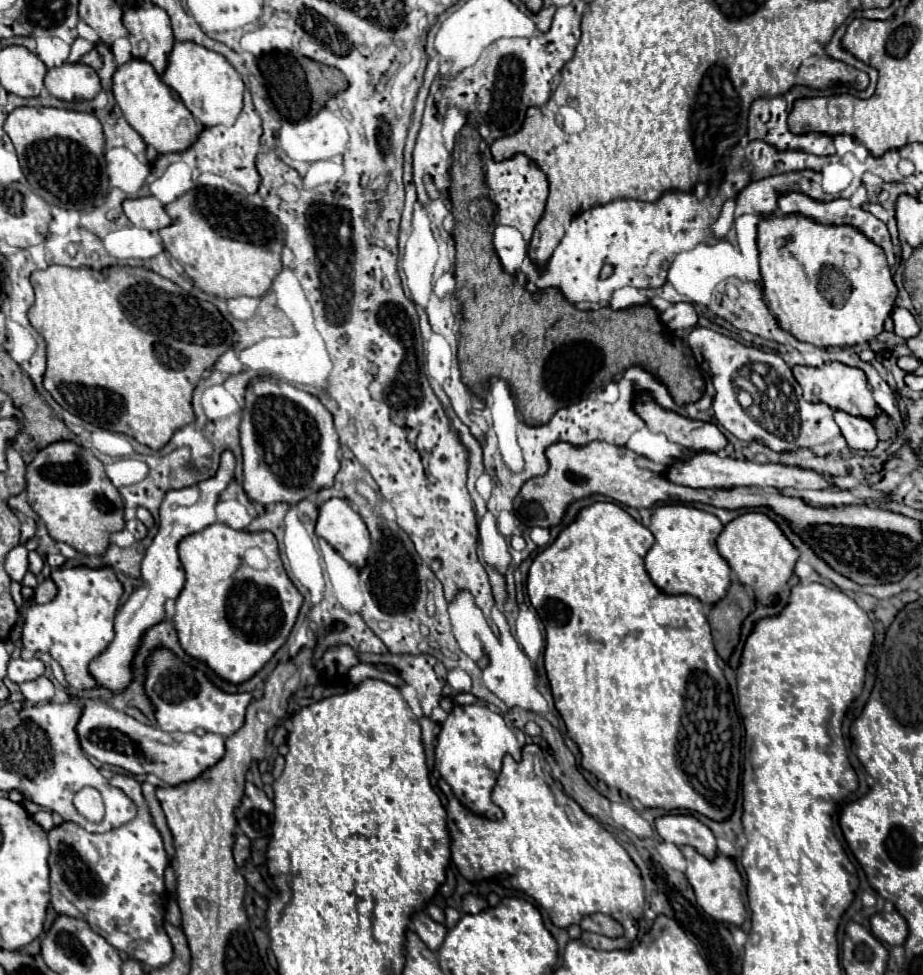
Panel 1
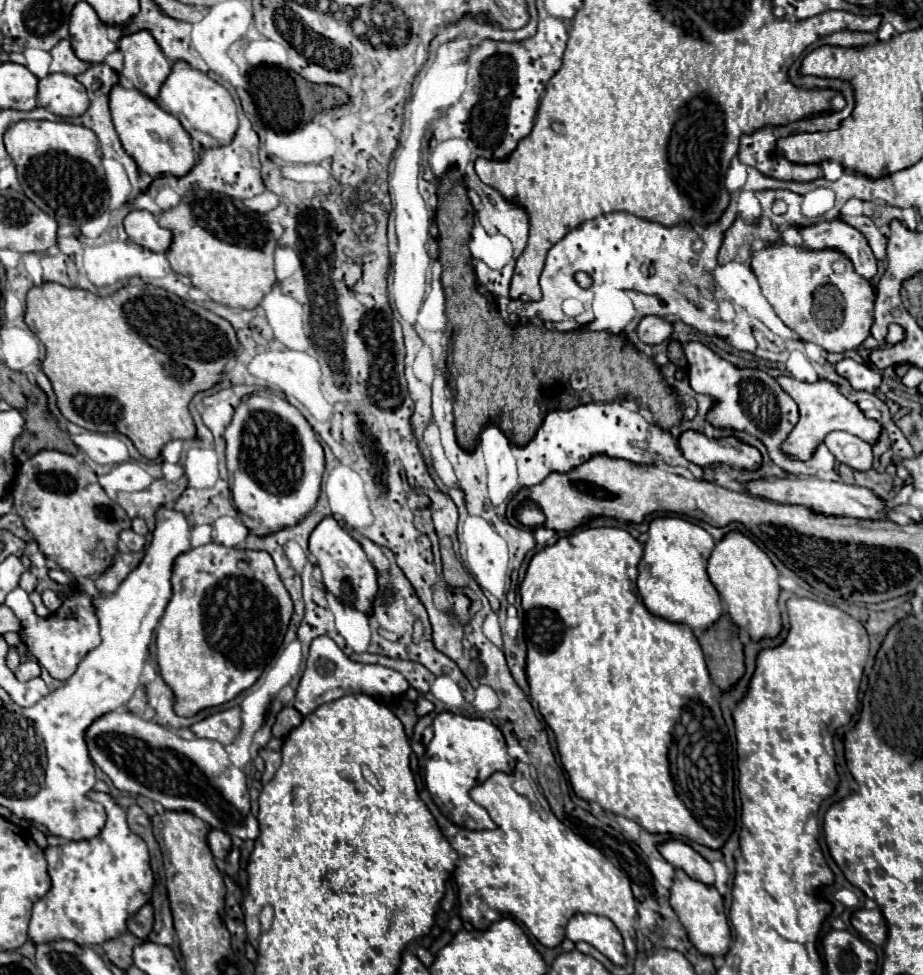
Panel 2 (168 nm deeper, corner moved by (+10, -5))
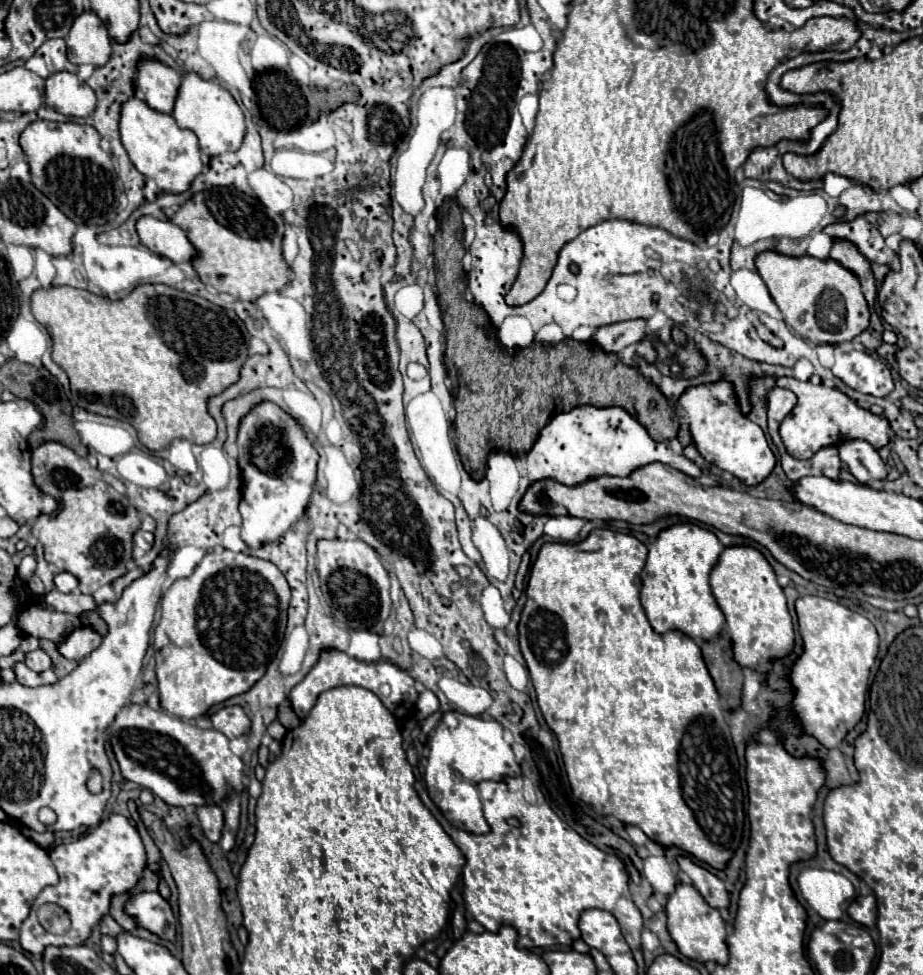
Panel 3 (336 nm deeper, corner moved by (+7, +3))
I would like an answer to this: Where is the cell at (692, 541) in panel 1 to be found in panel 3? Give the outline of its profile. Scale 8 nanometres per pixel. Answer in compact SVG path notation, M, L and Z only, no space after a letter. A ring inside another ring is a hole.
M677 522L659 532L649 546L649 556L641 572L641 604L657 632L683 630L687 636L703 640L711 640L721 632L725 616L709 586L709 572L721 548L723 544L711 530L691 522Z

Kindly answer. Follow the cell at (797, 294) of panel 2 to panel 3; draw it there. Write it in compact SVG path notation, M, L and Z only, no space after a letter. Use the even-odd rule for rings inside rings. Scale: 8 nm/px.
M765 250L755 260L757 272L777 302L787 326L815 344L839 344L853 340L869 328L871 310L861 292L861 284L853 272L837 260L819 260L813 256L785 256Z

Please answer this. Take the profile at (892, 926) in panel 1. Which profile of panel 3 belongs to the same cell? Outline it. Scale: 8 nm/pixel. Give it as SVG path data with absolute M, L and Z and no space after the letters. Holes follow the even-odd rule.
M873 894L857 896L851 902L847 914L851 914L851 918L855 922L859 922L861 926L867 926L867 928L875 926L875 922L877 922L877 900L875 900L875 896Z

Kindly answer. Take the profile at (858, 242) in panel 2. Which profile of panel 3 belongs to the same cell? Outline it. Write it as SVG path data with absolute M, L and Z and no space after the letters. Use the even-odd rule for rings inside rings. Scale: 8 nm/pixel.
M835 238L829 256L835 258L837 262L841 262L847 270L851 270L851 272L859 278L861 288L863 288L863 294L865 294L869 306L873 306L875 294L877 294L875 276L873 276L873 272L871 272L871 262L859 252L859 248L857 248L853 242L849 242L849 240Z

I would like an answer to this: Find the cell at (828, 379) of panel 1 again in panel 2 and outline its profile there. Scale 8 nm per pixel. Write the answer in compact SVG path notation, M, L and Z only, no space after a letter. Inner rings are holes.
M780 376L778 378L778 384L782 386L782 390L798 404L800 408L800 420L798 424L792 428L790 436L782 442L782 454L792 458L792 460L810 460L810 456L816 452L818 444L824 442L826 434L832 432L832 430L844 430L844 432L850 432L858 438L862 438L864 442L868 444L876 444L878 442L878 436L882 432L882 424L878 420L870 420L862 414L862 410L846 400L838 388L828 382L828 380L818 380L814 384L808 384L808 382L798 382L790 376Z

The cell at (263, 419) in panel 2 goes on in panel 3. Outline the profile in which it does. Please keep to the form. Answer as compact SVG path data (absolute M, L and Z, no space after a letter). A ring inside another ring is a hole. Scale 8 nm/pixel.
M269 400L255 404L241 418L237 448L237 462L243 476L243 500L239 508L243 516L241 538L247 546L259 548L287 532L309 506L317 482L319 454L299 420Z

